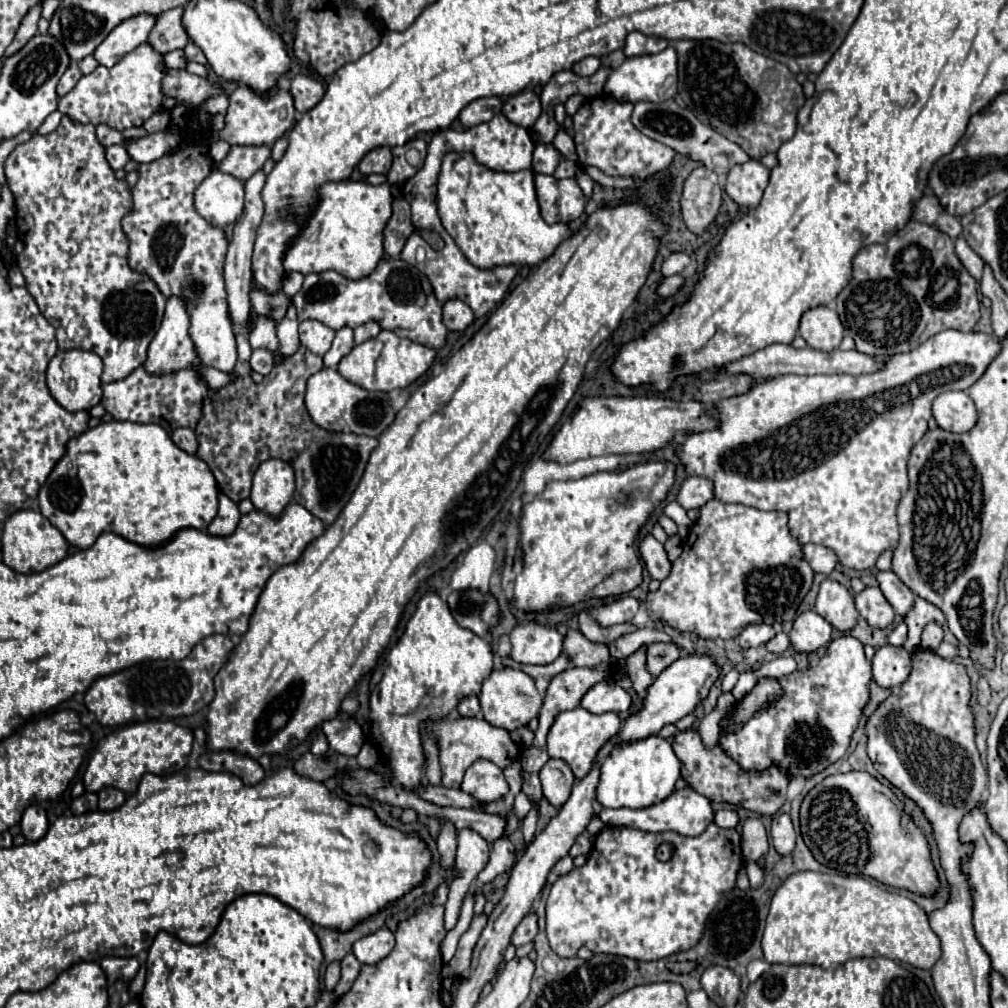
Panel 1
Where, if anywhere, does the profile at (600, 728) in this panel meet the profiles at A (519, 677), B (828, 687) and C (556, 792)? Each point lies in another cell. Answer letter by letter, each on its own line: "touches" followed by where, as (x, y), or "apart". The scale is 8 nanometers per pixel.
A: apart
B: apart
C: touches (567, 764)

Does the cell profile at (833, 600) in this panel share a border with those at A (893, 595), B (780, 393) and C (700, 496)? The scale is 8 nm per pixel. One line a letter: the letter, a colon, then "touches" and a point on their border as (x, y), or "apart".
A: apart
B: apart
C: apart

